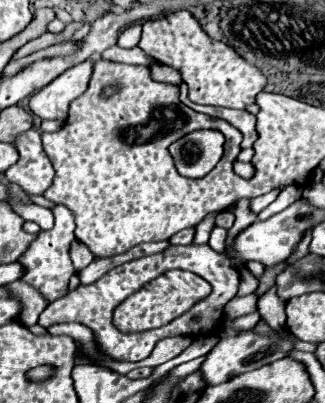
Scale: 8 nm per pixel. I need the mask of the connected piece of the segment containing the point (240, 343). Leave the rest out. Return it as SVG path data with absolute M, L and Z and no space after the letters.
M242 332L242 334L236 334L236 336L226 336L206 356L206 360L200 366L200 374L202 374L202 380L206 382L206 386L222 384L222 382L226 382L226 380L230 380L238 374L244 374L244 372L256 370L260 366L266 366L274 360L280 360L290 350L292 350L292 342L284 340L280 336L280 332L276 332L274 336L258 336L254 332Z

